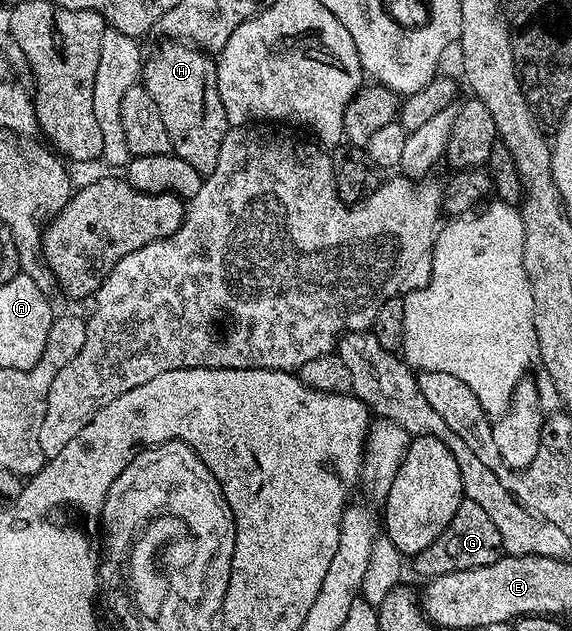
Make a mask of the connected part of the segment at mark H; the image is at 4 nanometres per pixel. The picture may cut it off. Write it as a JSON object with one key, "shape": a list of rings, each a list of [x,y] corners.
{"shape":[[[172,39],[160,43],[143,65],[145,90],[155,99],[155,107],[159,107],[171,152],[191,163],[195,171],[208,175],[215,171],[215,163],[219,163],[219,147],[231,127],[223,111],[223,99],[219,99],[217,62],[192,43]]]}

